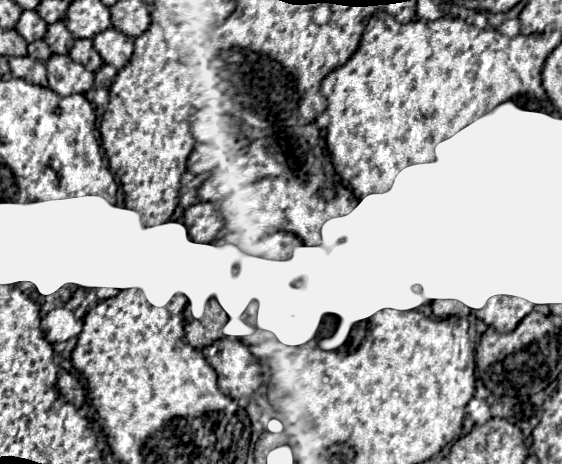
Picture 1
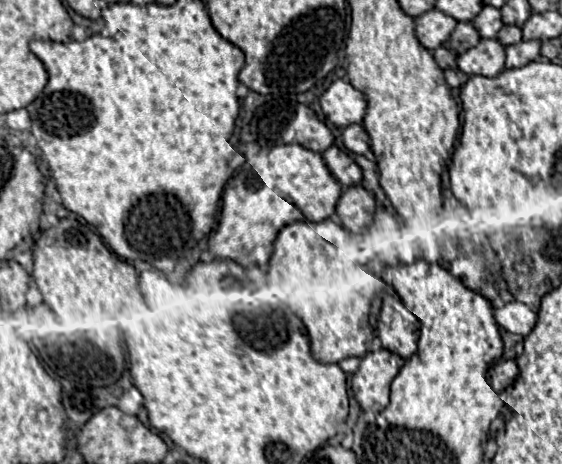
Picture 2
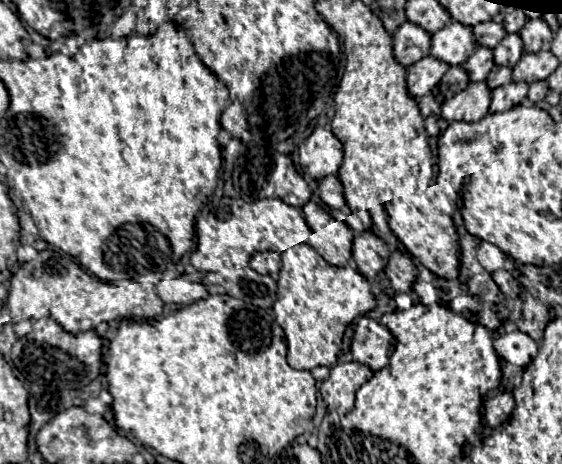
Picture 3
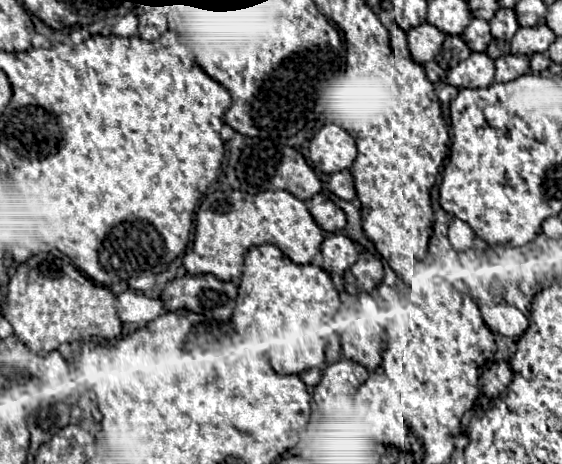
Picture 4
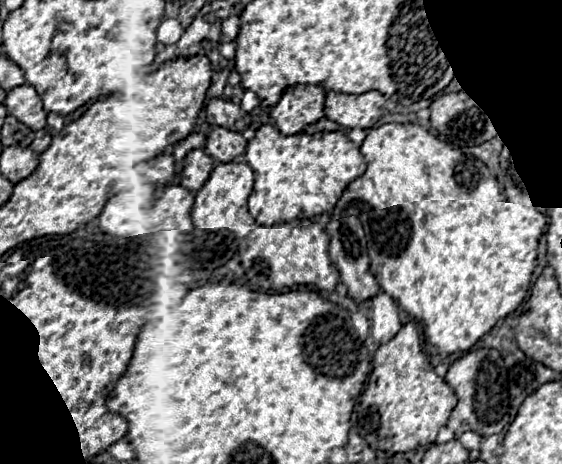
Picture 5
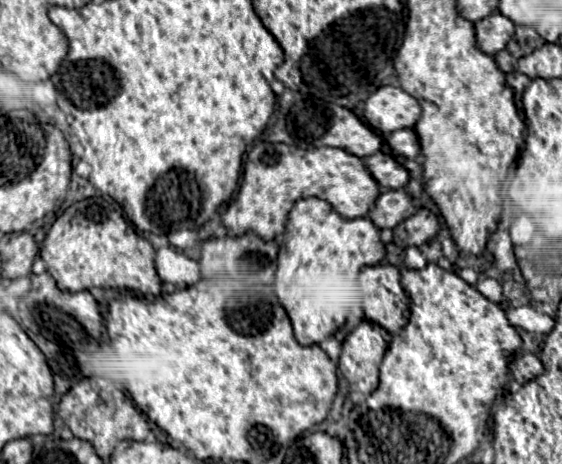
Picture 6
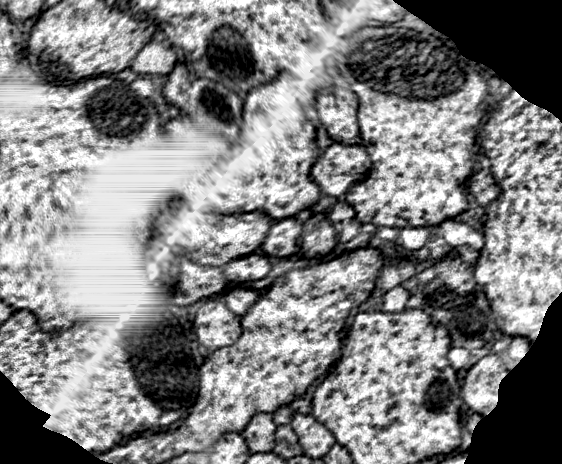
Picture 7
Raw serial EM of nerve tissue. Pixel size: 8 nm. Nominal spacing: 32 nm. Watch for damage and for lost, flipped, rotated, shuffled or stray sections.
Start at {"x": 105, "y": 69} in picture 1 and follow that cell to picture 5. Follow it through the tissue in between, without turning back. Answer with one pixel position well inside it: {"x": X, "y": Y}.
{"x": 42, "y": 139}

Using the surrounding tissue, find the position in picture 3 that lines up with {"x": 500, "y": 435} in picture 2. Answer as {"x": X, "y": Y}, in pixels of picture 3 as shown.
{"x": 476, "y": 453}

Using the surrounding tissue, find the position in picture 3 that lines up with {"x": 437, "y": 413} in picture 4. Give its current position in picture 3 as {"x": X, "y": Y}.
{"x": 435, "y": 440}

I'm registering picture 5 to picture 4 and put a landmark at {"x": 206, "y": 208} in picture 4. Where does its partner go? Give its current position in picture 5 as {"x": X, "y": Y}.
{"x": 267, "y": 282}

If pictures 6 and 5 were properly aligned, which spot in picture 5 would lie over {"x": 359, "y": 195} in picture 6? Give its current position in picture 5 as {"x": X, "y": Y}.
{"x": 231, "y": 178}

